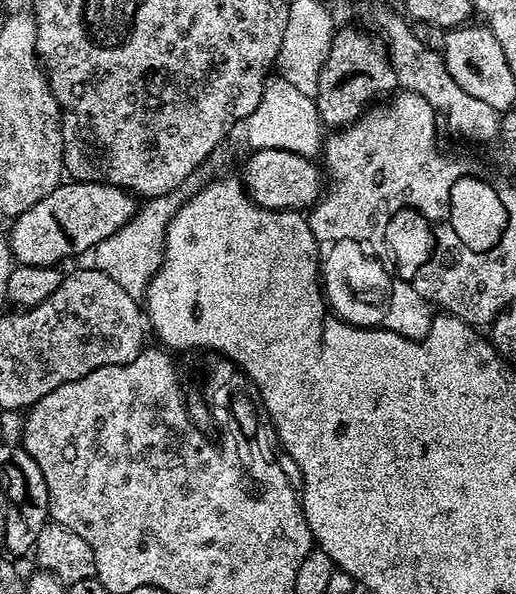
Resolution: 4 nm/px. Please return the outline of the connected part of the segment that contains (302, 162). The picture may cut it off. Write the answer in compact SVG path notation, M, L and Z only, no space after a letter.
M259 149L245 164L243 183L245 191L259 206L276 212L286 210L308 210L317 203L323 192L323 172L307 157L285 149Z

